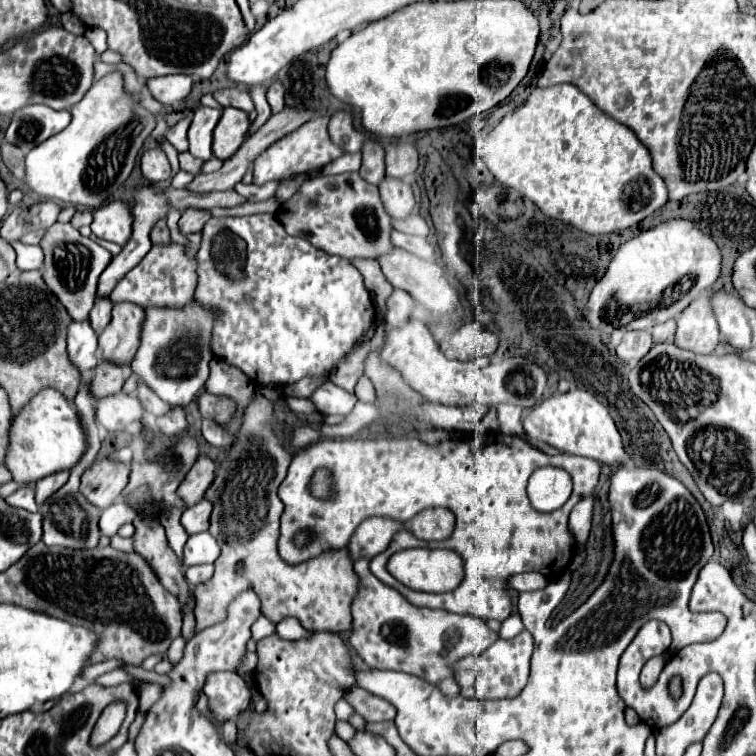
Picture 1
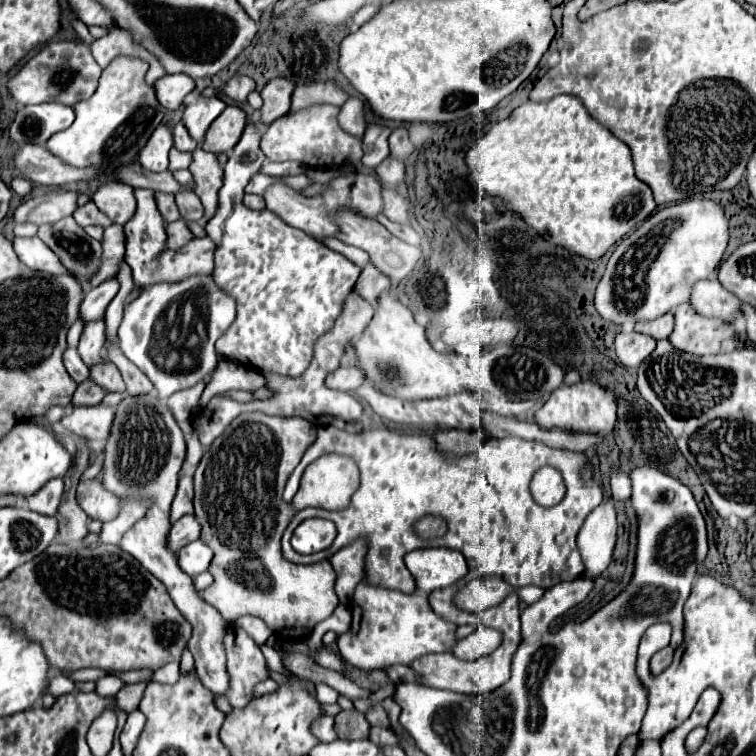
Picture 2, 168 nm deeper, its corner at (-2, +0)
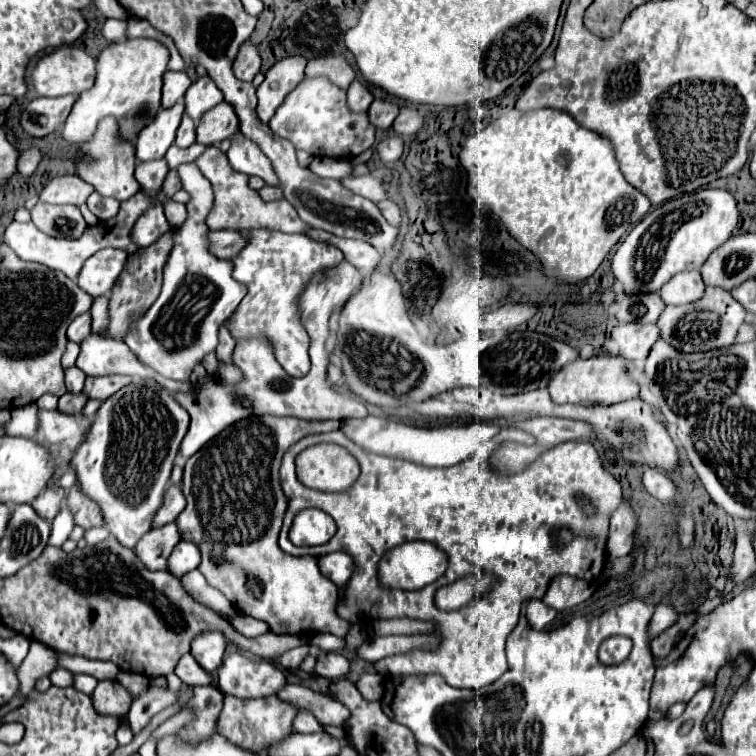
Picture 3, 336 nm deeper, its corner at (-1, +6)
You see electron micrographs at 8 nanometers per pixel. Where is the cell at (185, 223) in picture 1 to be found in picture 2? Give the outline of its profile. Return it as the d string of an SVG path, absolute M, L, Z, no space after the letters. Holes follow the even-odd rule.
M183 219L169 223L167 225L167 235L169 235L169 239L167 239L169 249L181 249L183 245L187 245L193 239L193 233L189 231L189 227Z

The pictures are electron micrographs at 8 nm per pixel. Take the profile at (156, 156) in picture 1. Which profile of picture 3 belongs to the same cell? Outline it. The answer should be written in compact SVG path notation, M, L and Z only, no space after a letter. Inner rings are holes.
M180 99L170 109L160 109L152 125L146 125L136 141L136 159L152 161L166 155L168 147L174 143L176 129L184 115L184 101Z

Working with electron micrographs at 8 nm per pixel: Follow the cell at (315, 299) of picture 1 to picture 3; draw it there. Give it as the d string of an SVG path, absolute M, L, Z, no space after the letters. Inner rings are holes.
M250 229L242 231L248 235L248 245L234 257L234 279L248 287L248 295L238 305L232 315L230 331L236 339L244 337L268 337L274 345L276 359L280 365L292 375L302 377L310 371L310 357L308 357L308 333L300 323L300 309L298 299L308 285L310 277L324 267L338 265L344 255L340 249L312 241L302 233L280 233L268 229Z

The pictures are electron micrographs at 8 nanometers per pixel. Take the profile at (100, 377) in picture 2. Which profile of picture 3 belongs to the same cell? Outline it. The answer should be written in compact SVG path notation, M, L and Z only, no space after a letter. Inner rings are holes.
M106 375L106 377L86 377L86 385L84 385L84 395L88 399L98 399L98 401L106 401L110 395L114 395L118 389L122 389L124 385L132 383L132 377L124 377L124 375Z

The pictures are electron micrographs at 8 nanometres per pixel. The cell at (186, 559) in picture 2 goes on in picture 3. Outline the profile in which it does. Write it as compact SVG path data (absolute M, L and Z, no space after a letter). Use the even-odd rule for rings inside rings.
M180 541L180 545L176 545L174 553L168 559L168 573L172 573L174 577L182 577L188 571L196 569L200 565L200 551L194 543L188 541Z

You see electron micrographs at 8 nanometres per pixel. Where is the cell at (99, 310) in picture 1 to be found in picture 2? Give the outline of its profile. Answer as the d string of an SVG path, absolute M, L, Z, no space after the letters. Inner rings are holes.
M97 319L89 325L85 325L85 331L79 341L79 353L81 353L83 361L89 363L89 367L101 361L103 345L105 345L105 321Z

